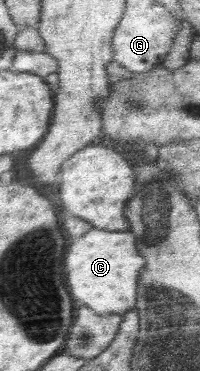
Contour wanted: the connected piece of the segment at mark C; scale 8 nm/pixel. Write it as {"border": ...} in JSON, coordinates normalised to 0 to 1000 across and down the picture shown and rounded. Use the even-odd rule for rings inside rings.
{"border":[[[455,617],[375,644],[325,687],[335,768],[365,806],[425,817],[495,849],[620,846],[665,836],[685,806],[695,730],[725,698],[675,671],[680,633],[645,620],[565,623]]]}

